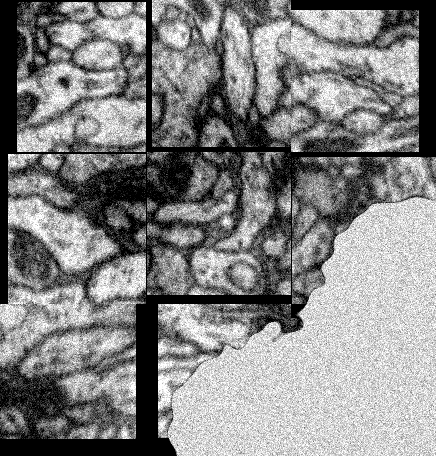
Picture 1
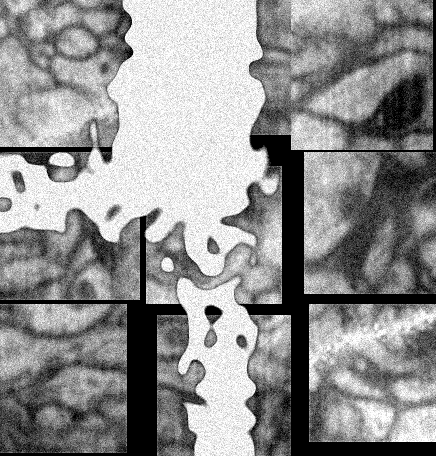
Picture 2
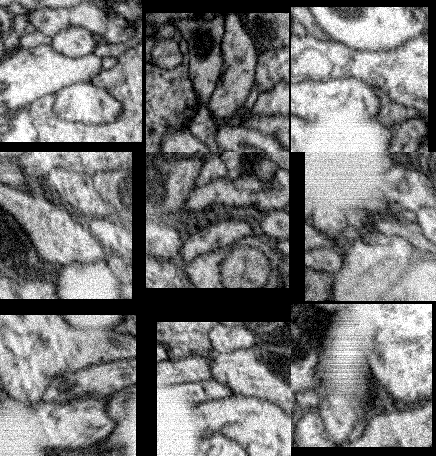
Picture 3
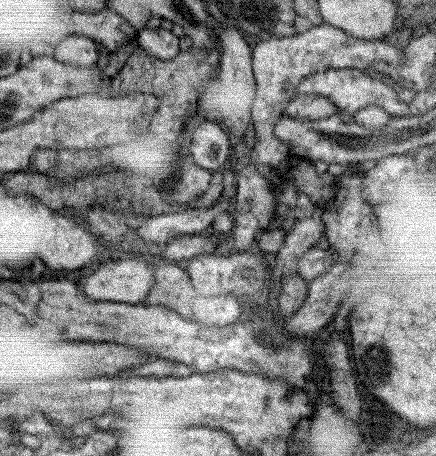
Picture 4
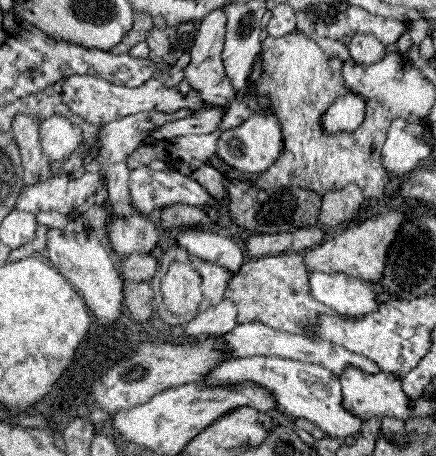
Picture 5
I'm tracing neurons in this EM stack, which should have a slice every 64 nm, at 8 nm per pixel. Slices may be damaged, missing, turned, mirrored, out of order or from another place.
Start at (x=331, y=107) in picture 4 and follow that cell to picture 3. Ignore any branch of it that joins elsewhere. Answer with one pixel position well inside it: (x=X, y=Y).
(x=295, y=135)

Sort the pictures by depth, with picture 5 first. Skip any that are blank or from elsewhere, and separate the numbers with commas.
5, 3, 2, 1, 4

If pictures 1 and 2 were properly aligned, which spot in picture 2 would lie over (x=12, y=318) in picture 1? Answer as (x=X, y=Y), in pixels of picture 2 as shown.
(x=271, y=343)

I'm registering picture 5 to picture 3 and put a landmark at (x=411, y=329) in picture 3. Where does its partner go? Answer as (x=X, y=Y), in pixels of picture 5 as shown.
(x=29, y=338)

